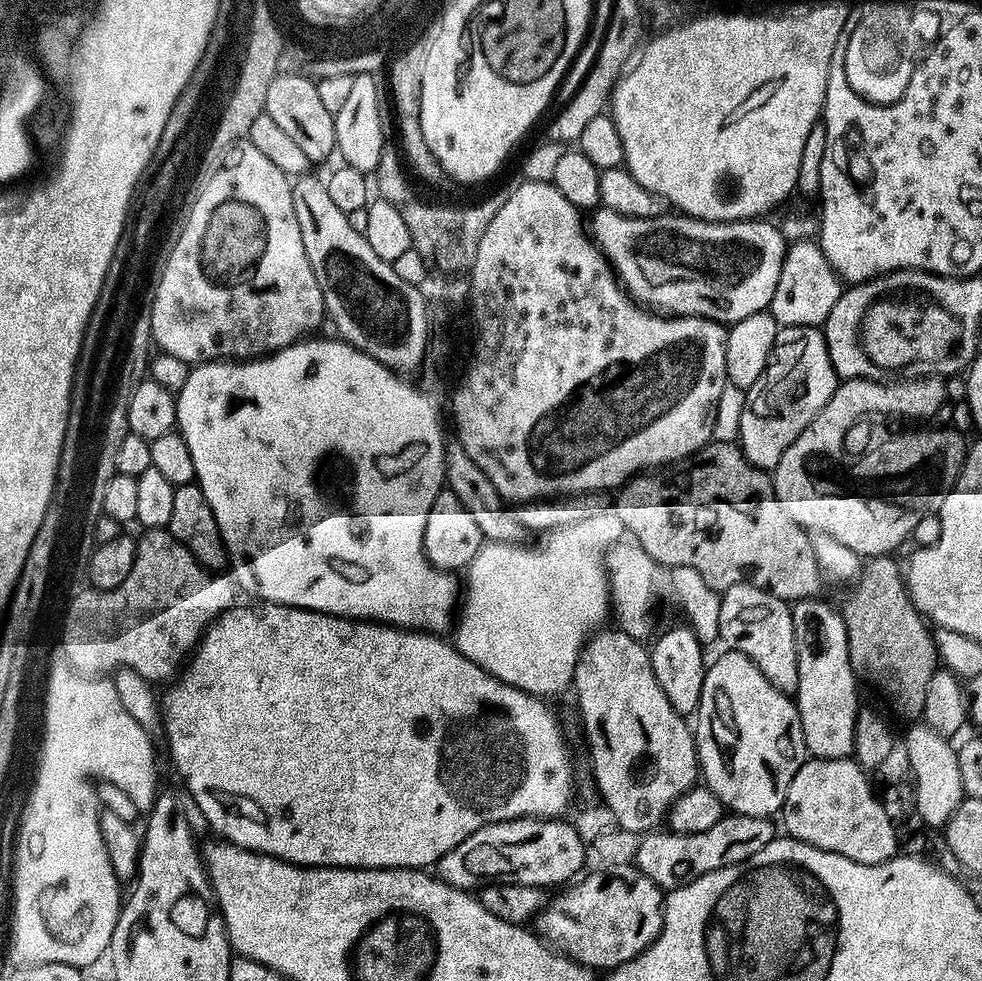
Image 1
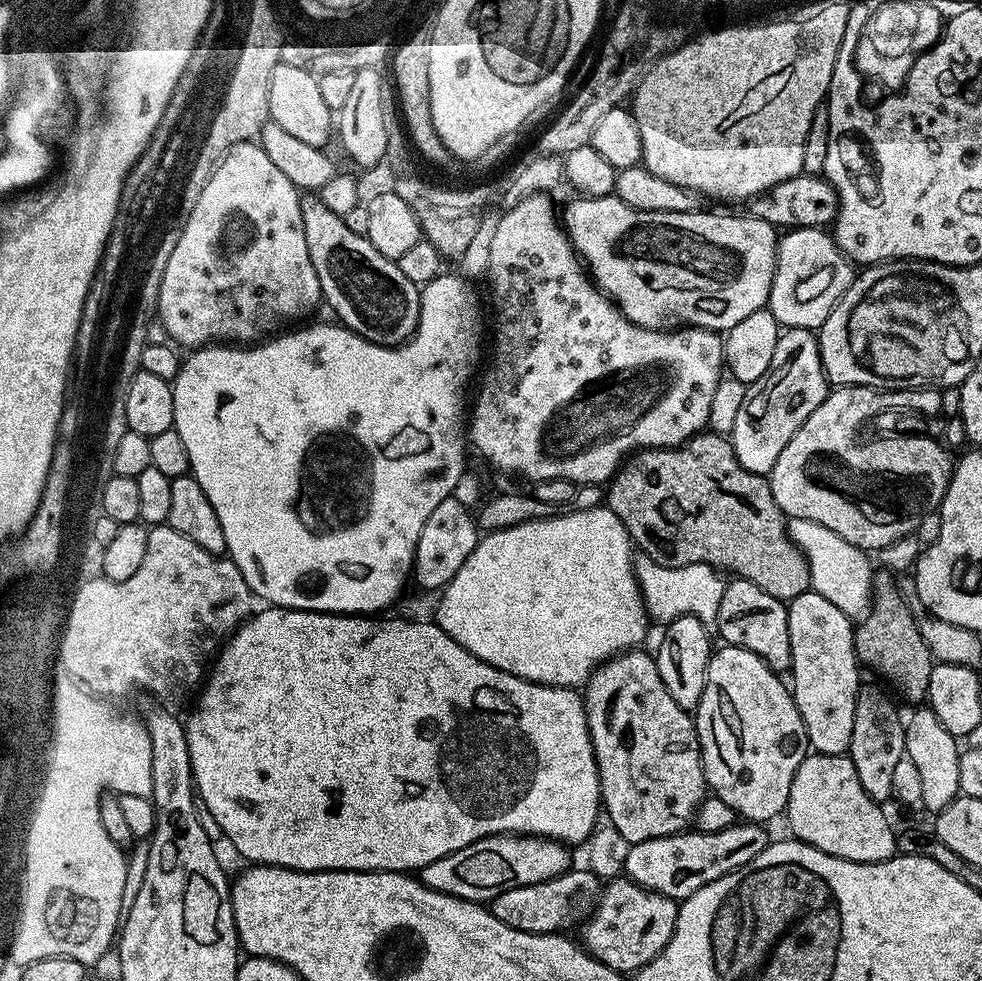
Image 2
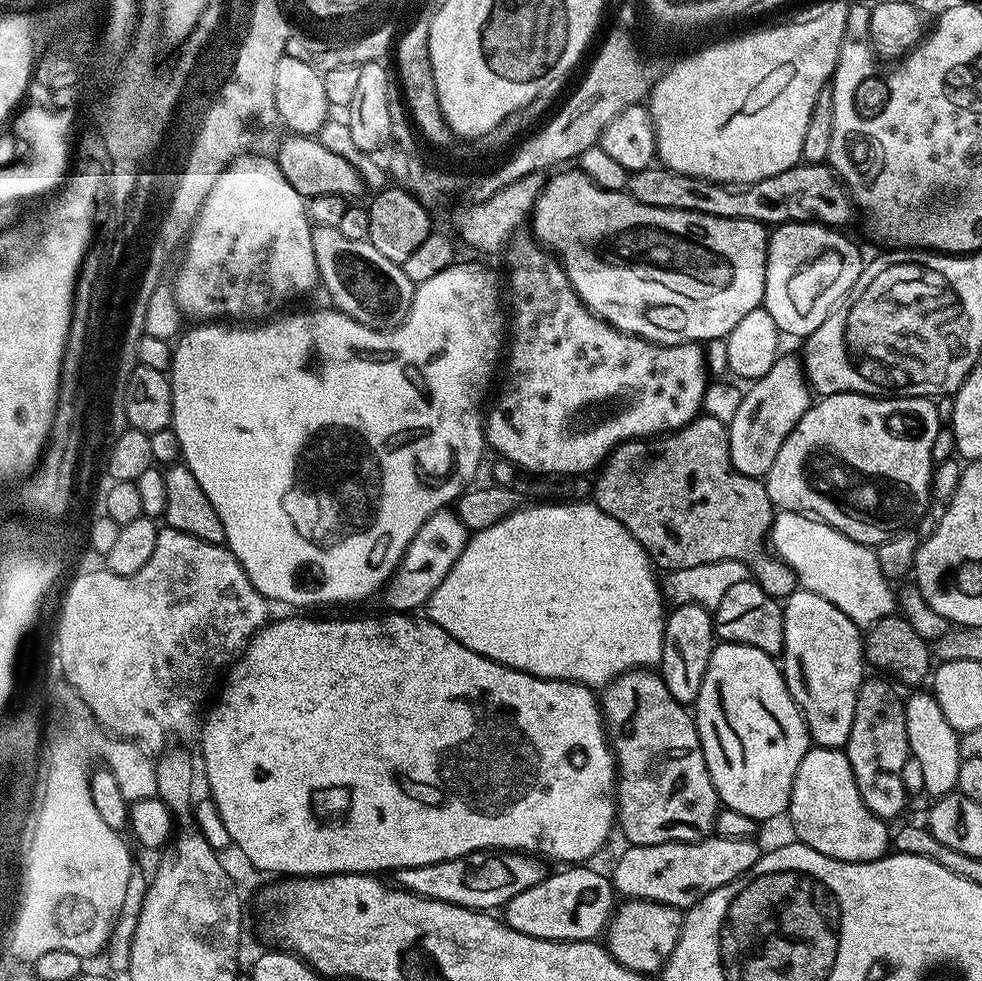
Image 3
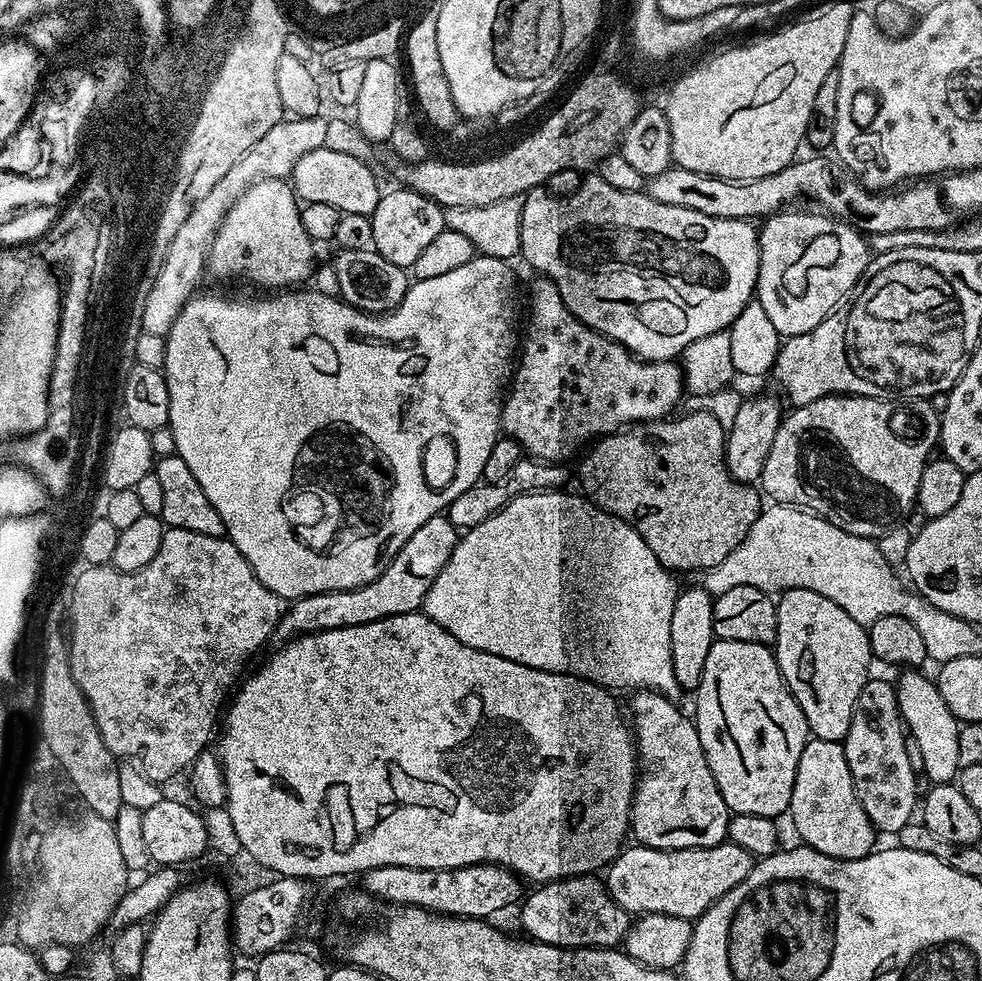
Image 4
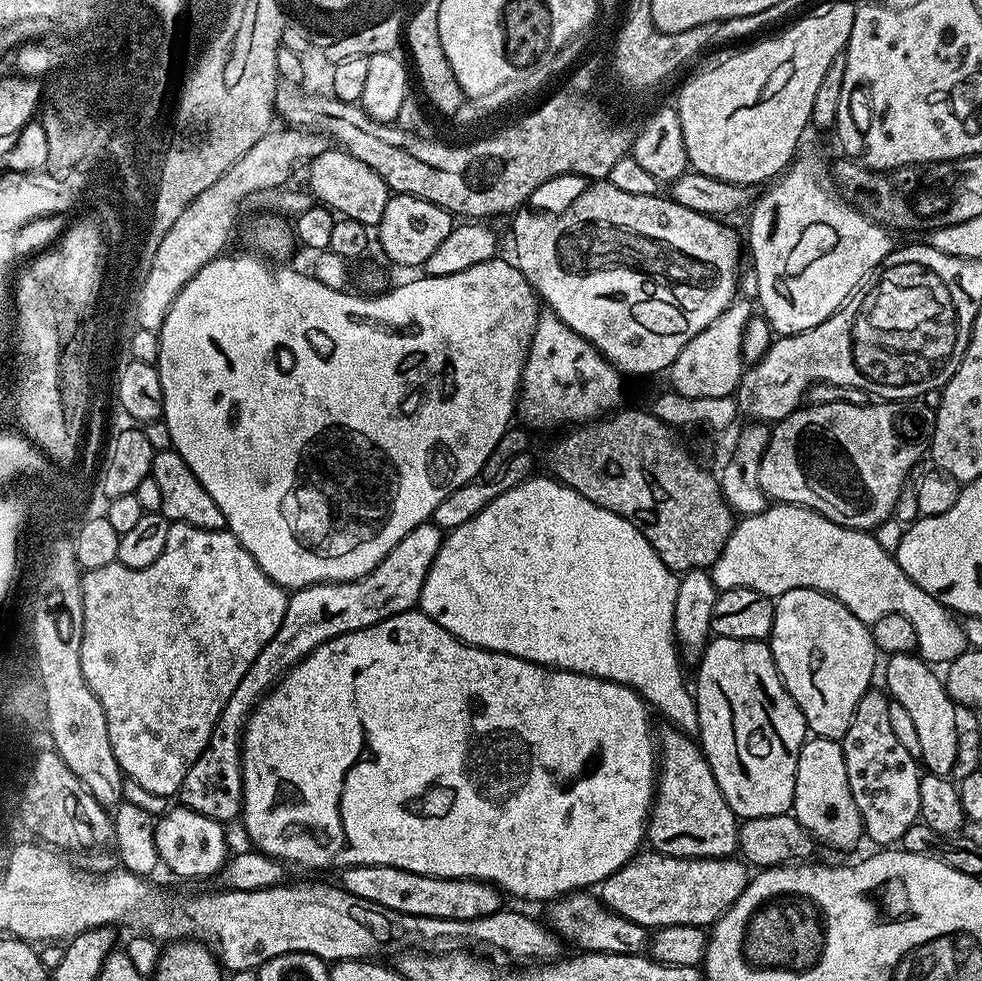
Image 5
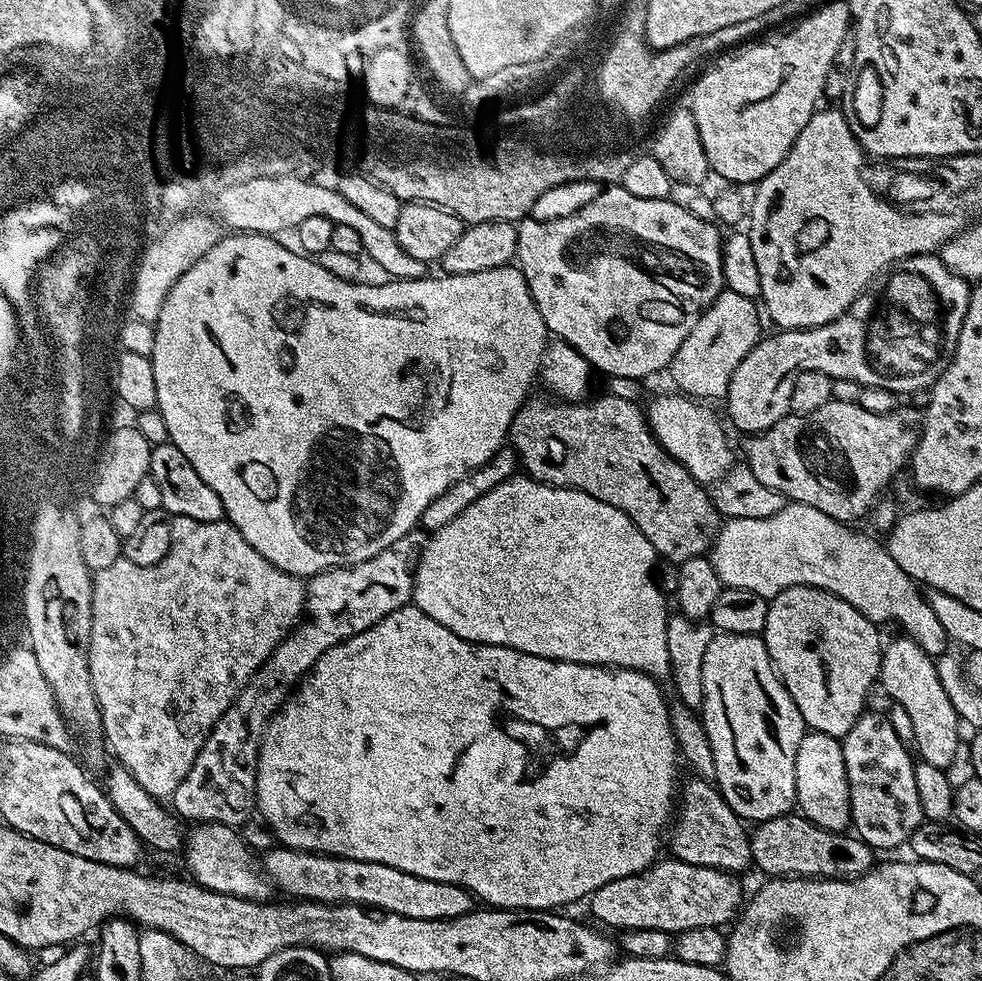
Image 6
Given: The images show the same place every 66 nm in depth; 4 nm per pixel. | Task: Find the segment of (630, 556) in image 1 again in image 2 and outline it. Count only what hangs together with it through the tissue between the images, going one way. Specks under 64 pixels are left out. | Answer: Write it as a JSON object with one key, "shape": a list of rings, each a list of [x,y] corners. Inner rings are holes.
{"shape":[[[640,554],[635,557],[634,571],[640,584],[640,593],[644,599],[644,609],[648,611],[649,621],[656,623],[657,620],[660,626],[666,626],[672,620],[693,616],[704,625],[715,625],[718,606],[722,602],[722,594],[726,587],[725,577],[717,569],[709,564],[687,564],[671,568]]]}

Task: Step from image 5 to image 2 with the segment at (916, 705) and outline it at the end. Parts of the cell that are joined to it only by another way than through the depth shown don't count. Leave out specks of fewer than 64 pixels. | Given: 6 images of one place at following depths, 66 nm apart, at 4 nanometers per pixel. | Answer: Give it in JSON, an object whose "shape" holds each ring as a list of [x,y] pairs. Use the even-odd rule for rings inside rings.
{"shape":[[[920,706],[921,708],[906,720],[904,725],[904,750],[906,758],[914,765],[918,766],[919,777],[922,778],[922,796],[920,804],[928,807],[932,814],[940,812],[958,795],[960,787],[958,786],[958,758],[962,751],[957,737],[950,734],[950,730],[946,730],[946,726],[942,726],[942,722],[938,722],[938,718],[932,713],[931,708]]]}

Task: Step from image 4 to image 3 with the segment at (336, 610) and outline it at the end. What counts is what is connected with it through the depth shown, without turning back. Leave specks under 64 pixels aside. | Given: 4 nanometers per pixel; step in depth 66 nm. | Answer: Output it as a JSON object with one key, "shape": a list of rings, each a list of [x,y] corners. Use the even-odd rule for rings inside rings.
{"shape":[[[441,510],[426,518],[426,522],[422,522],[418,534],[414,534],[410,546],[405,550],[392,579],[382,589],[382,597],[392,607],[389,609],[396,614],[412,614],[423,609],[434,590],[442,586],[442,578],[446,578],[454,562],[458,562],[462,550],[468,545],[469,535],[468,528],[462,526],[455,511]]]}

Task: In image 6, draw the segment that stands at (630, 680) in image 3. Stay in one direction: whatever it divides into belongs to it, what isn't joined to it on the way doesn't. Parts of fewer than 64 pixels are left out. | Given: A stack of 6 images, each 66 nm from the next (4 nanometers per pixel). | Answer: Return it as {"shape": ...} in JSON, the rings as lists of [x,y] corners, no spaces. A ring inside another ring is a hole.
{"shape":[[[692,778],[685,788],[683,785],[678,796],[678,811],[670,828],[670,836],[671,832],[671,855],[675,859],[733,874],[740,874],[744,867],[752,864],[749,829],[738,813],[724,801],[724,796],[715,783]]]}

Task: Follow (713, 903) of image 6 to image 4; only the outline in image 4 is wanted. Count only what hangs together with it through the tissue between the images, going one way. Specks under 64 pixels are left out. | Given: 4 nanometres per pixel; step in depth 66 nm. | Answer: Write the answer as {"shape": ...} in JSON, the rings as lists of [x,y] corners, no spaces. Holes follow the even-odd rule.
{"shape":[[[727,842],[705,848],[662,850],[643,846],[625,847],[620,855],[607,865],[608,893],[622,910],[633,917],[650,914],[670,914],[674,918],[697,921],[700,915],[718,898],[722,898],[746,874],[750,874],[754,858],[742,846]]]}

